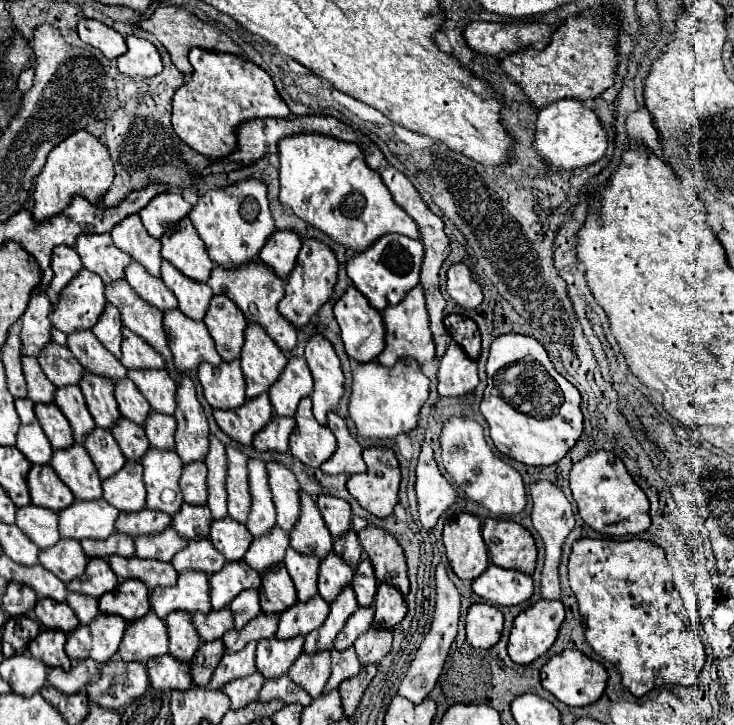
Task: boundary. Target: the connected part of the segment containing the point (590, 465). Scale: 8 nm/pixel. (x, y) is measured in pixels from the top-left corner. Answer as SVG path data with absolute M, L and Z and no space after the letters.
M598 450L584 456L570 470L570 490L578 504L580 518L600 534L626 536L642 534L650 528L650 502L640 486L632 480L626 466L612 452Z

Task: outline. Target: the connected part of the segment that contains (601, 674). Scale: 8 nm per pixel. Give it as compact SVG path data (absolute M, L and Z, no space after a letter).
M564 650L564 652L556 654L554 658L550 658L542 666L540 676L542 676L542 686L550 694L554 694L560 702L564 702L568 706L590 706L590 704L594 704L602 696L602 692L606 688L606 678L608 678L604 666L590 660L588 656L584 656L578 650Z

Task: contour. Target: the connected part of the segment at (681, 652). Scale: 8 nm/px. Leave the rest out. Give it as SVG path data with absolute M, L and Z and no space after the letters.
M580 538L570 554L570 588L578 600L580 618L588 646L604 660L612 662L622 676L622 684L636 698L658 686L692 686L696 684L706 654L700 636L690 628L680 593L674 589L672 572L664 550L644 540L594 540Z

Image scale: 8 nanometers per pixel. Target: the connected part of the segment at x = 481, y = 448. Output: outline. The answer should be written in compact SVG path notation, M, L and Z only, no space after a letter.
M450 418L442 428L440 444L446 472L456 480L468 498L488 508L494 516L518 514L526 508L526 488L520 472L492 454L478 422L470 418Z

